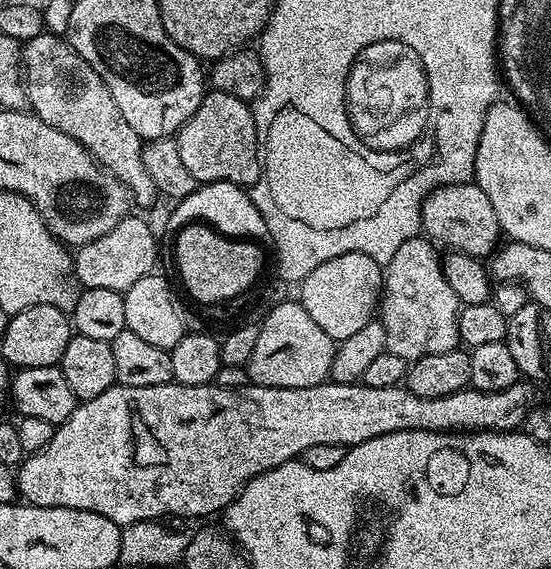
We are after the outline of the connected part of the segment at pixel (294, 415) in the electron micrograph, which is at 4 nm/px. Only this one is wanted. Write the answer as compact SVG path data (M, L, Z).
M327 381L311 387L219 387L207 385L184 385L169 382L164 385L148 385L147 387L109 387L100 397L81 400L75 406L72 417L68 421L57 424L50 440L39 451L31 451L22 460L16 471L16 491L25 502L32 507L63 507L64 509L84 509L92 513L100 513L100 517L108 517L114 523L125 525L141 519L161 520L162 515L183 515L186 519L198 519L201 515L214 515L225 512L226 506L242 491L246 482L254 479L268 469L276 469L276 465L284 465L290 459L298 459L312 445L340 445L351 448L357 443L372 441L372 437L380 437L384 433L424 429L425 431L453 431L469 433L472 431L512 431L521 428L526 421L526 415L535 406L534 391L526 381L514 383L508 389L499 391L476 391L467 389L457 391L448 397L416 397L405 385L389 387L388 389L372 389L361 381L357 383L336 383Z

